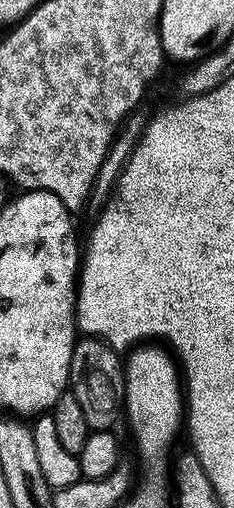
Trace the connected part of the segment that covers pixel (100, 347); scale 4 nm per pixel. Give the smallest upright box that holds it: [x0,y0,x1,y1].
[70,339,126,431]

